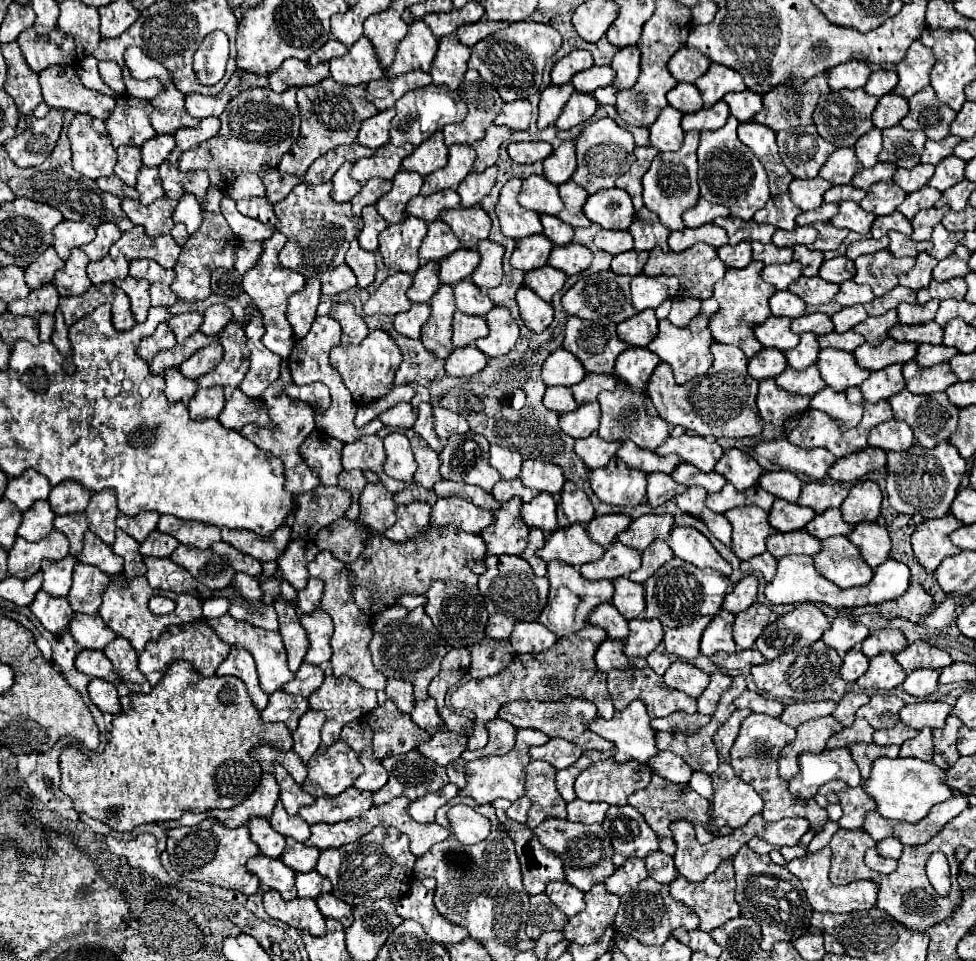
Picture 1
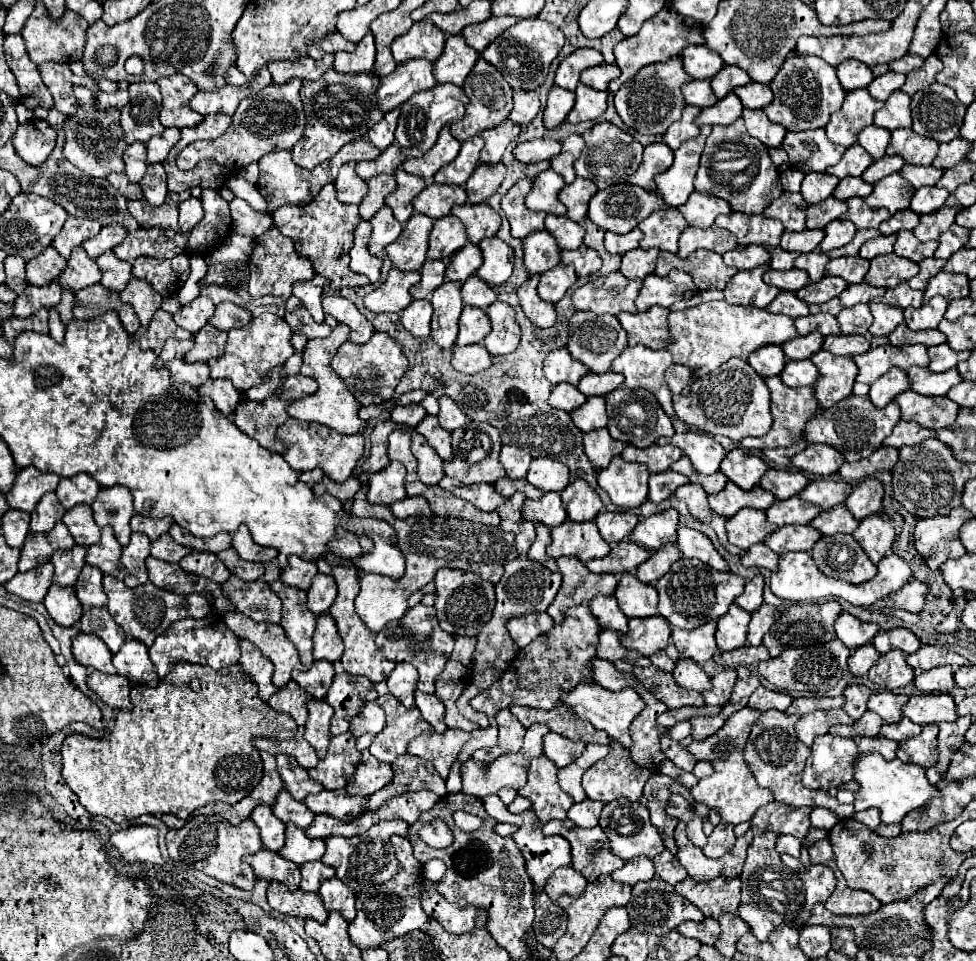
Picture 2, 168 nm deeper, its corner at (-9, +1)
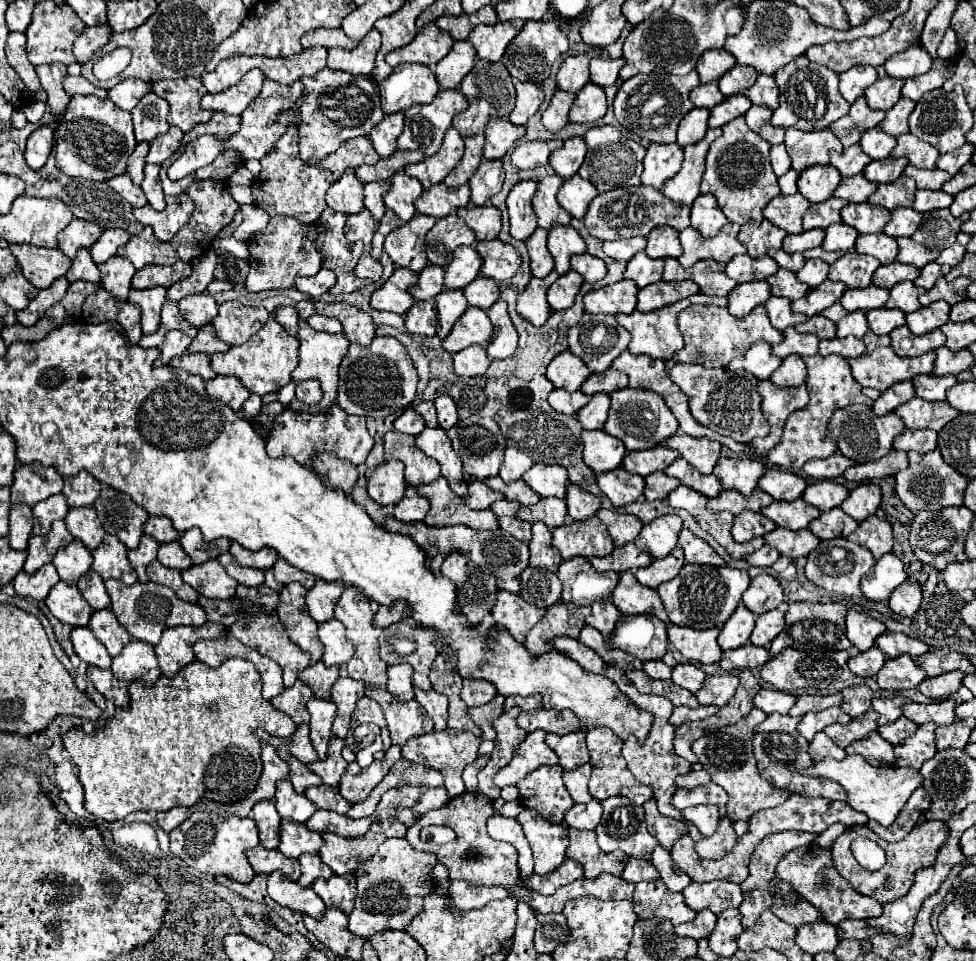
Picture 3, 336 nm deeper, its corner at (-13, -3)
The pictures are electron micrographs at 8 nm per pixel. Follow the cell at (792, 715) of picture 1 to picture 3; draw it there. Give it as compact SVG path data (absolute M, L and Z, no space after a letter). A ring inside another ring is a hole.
M834 693L834 695L800 695L796 699L796 705L790 709L790 715L806 715L810 711L822 711L826 707L834 707L834 705L842 705L842 695Z

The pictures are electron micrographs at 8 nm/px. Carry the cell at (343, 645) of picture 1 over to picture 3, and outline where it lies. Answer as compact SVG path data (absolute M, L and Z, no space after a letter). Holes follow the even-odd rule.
M346 587L338 605L336 605L336 615L334 615L338 621L344 623L346 627L346 637L354 643L356 647L356 653L354 657L348 661L348 675L352 679L360 679L364 681L368 687L384 687L388 677L386 677L386 669L388 665L380 659L378 655L378 637L380 637L380 629L374 629L372 627L372 617L374 617L374 611L372 611L372 603L366 601L366 597L362 597L358 593L358 589L350 589Z

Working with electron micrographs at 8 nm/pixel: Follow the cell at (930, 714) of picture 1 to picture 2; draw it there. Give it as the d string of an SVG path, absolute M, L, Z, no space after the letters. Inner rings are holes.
M942 693L942 695L918 695L910 697L910 701L904 705L902 713L918 725L926 723L942 723L942 721L956 721L956 705L952 695ZM932 719L932 721L930 721Z

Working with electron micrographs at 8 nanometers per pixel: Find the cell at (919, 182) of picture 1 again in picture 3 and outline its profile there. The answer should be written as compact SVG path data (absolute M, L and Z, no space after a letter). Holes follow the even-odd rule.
M908 165L904 169L904 173L916 181L918 189L932 189L932 191L940 191L942 185L950 179L950 173L946 173L946 171L918 169L918 167L912 167L912 165Z

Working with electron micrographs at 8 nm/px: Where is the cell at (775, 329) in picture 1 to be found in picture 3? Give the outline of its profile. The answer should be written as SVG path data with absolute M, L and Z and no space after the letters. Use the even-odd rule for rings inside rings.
M690 305L678 315L678 329L684 335L684 349L680 349L672 361L674 363L698 363L706 369L720 369L730 365L734 359L742 357L750 345L758 341L766 341L770 345L782 343L784 333L770 325L766 317L766 309L754 307L752 313L746 317L734 317L728 313L726 307L704 307L704 305Z

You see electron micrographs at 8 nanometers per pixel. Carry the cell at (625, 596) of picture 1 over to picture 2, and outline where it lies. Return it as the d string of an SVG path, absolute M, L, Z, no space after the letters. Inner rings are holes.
M624 573L616 585L614 597L626 617L650 617L656 615L658 591L654 585L642 585L632 573Z

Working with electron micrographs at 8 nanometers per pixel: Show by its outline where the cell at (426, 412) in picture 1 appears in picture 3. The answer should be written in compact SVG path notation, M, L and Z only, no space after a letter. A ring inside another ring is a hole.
M426 427L420 435L416 435L416 445L428 457L434 457L440 463L442 477L446 477L446 481L450 483L456 495L464 497L468 493L468 485L462 479L462 461L458 459L456 451L452 449L450 439L446 437L446 431Z

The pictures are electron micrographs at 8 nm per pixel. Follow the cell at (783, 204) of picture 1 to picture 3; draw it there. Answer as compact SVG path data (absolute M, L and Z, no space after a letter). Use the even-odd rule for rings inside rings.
M800 193L778 195L766 205L764 217L788 233L802 233L802 217L806 209L810 209L810 201L806 201Z

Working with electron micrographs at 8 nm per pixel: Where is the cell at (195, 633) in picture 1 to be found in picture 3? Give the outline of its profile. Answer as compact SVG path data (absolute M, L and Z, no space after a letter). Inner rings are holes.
M207 621L204 627L172 627L162 633L160 643L156 645L156 657L162 675L174 677L182 667L196 661L192 645L198 639L211 639L222 635L226 628L219 623Z

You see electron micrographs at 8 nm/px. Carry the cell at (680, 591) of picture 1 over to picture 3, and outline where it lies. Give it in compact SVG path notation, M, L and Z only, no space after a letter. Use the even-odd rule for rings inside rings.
M684 565L682 573L658 587L658 595L664 603L664 609L672 625L690 625L694 629L722 627L722 623L734 613L740 603L742 593L748 589L750 577L746 571L730 567L712 567L712 565ZM698 591L704 591L704 601L698 601Z

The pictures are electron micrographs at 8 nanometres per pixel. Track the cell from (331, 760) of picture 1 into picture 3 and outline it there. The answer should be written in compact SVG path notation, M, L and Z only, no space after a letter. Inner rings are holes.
M334 737L328 745L328 757L324 761L314 761L310 763L308 767L322 777L322 781L326 785L338 785L340 783L340 777L344 775L346 771L346 761L342 759L342 747L344 747L344 739L340 737Z

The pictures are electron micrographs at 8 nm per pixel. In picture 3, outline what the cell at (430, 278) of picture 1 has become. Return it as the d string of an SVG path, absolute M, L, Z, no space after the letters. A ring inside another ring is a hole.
M426 265L418 277L418 283L412 289L408 289L408 293L420 301L434 299L440 291L444 291L444 273L444 267Z

